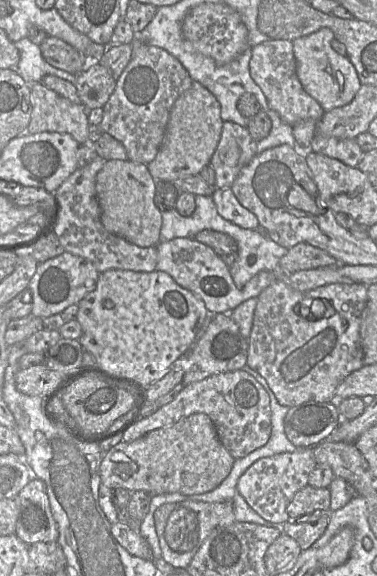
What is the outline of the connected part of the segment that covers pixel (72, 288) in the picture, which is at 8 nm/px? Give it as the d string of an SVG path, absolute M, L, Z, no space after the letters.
M69 252L40 263L28 288L32 293L31 314L46 318L58 314L67 307L78 304L97 285L99 272L92 262Z

